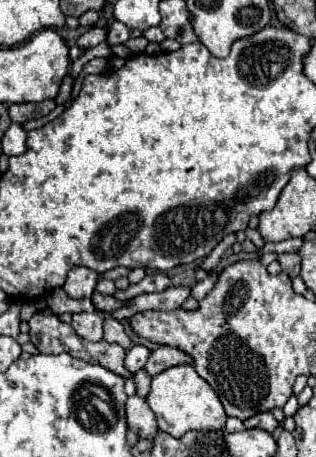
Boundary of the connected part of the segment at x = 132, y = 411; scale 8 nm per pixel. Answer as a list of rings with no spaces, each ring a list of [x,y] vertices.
[[[129,396],[127,398],[127,422],[129,422],[129,428],[139,438],[153,440],[157,430],[159,430],[153,410],[147,406],[145,398],[141,398],[141,396]]]

